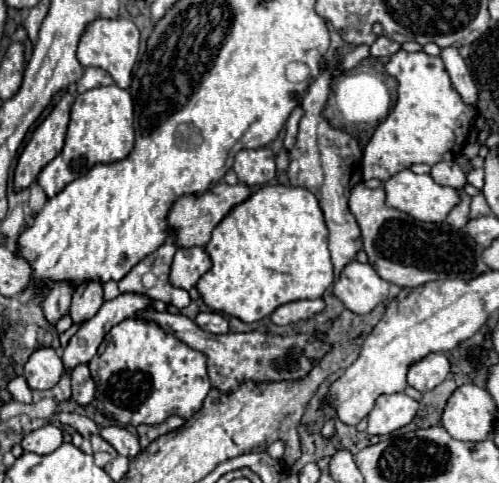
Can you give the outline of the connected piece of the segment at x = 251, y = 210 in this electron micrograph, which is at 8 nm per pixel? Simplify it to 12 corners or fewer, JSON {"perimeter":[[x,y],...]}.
{"perimeter":[[263,187],[215,227],[197,289],[245,323],[333,285],[311,191]]}

